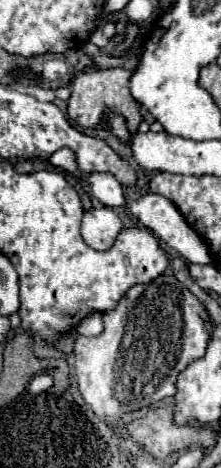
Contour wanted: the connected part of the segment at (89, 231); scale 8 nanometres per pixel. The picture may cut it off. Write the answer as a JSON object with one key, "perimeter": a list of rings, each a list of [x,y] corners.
{"perimeter":[[[93,208],[85,212],[81,222],[81,236],[93,250],[109,250],[121,232],[121,220],[111,208]]]}

